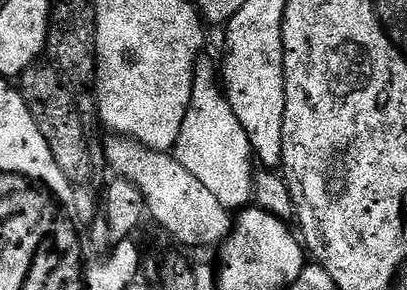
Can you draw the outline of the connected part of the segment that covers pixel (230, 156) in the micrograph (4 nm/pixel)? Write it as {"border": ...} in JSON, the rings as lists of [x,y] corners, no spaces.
{"border":[[[211,51],[204,52],[195,68],[189,111],[185,123],[181,123],[181,135],[177,135],[173,155],[181,167],[200,181],[227,210],[242,211],[252,204],[257,165],[253,160],[249,135],[245,135],[241,119],[233,115],[233,107],[221,84],[217,57],[215,61]]]}

